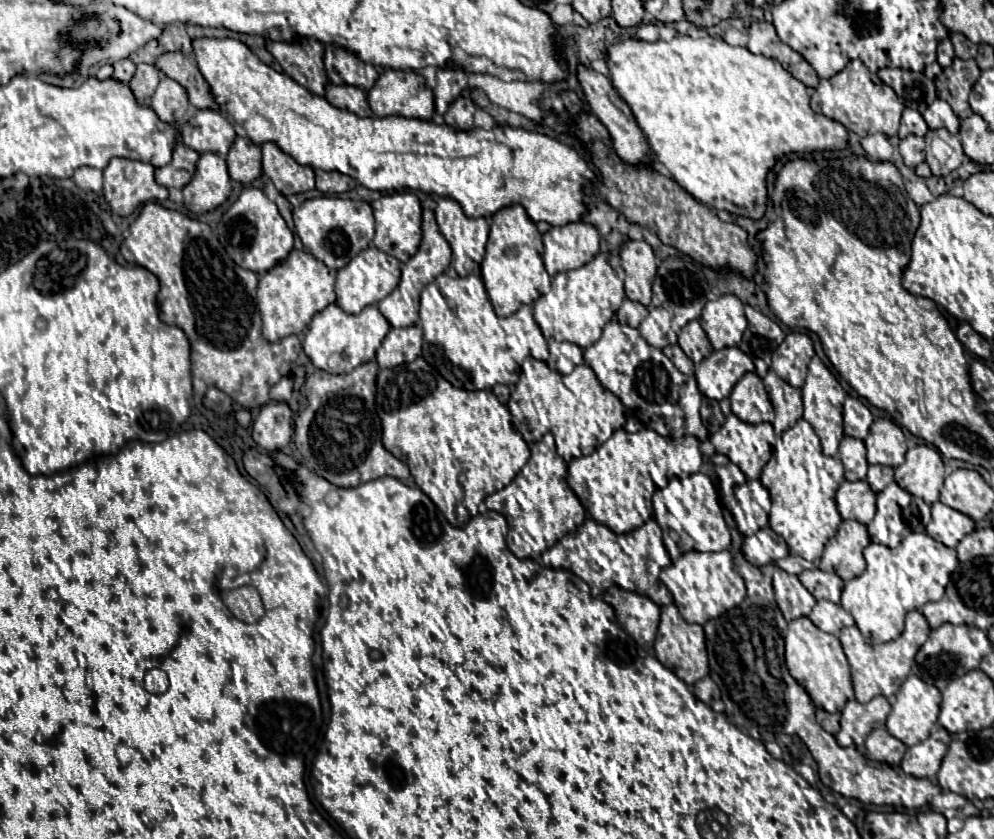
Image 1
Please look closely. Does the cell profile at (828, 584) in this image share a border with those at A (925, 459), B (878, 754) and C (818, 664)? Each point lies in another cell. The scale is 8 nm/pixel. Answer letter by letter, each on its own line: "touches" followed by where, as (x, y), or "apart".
A: apart
B: apart
C: apart

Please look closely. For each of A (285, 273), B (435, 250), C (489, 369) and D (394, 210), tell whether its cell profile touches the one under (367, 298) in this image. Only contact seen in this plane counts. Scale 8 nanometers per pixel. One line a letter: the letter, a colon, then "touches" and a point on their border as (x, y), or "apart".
A: touches (334, 287)
B: touches (394, 287)
C: apart
D: touches (386, 253)

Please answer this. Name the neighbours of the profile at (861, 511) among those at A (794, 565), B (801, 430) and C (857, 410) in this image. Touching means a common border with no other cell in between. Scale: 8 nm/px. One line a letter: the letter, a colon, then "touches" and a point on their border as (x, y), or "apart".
A: apart
B: touches (835, 500)
C: apart

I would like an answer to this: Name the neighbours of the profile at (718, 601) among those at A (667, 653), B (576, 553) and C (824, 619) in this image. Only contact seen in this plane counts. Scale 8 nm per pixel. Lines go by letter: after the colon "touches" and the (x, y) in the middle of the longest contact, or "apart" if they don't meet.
A: touches (683, 617)
B: touches (663, 582)
C: apart

